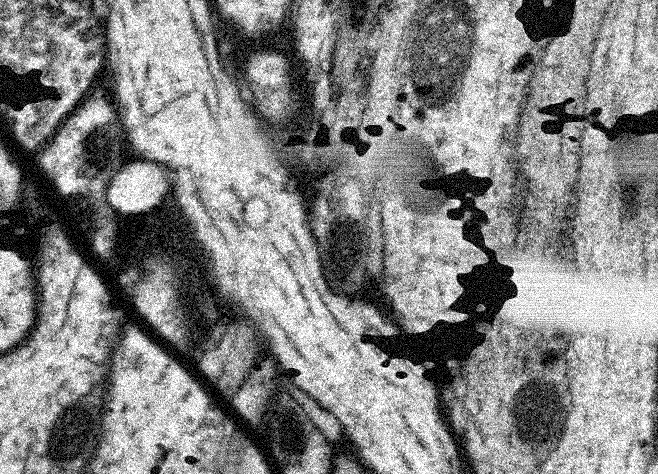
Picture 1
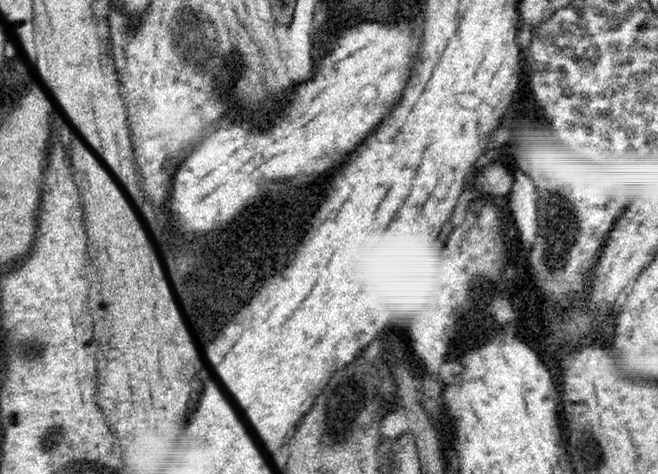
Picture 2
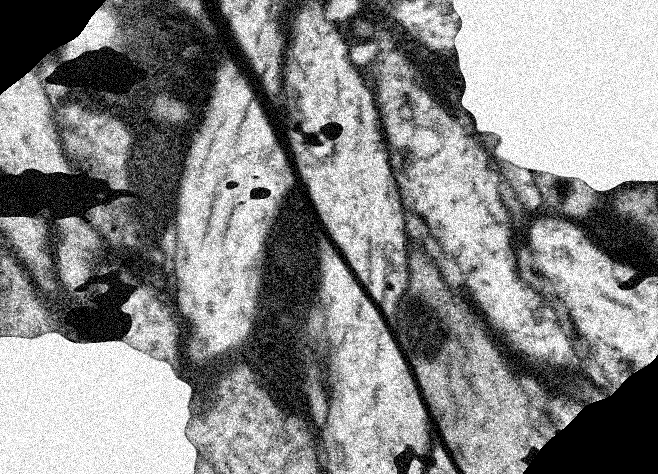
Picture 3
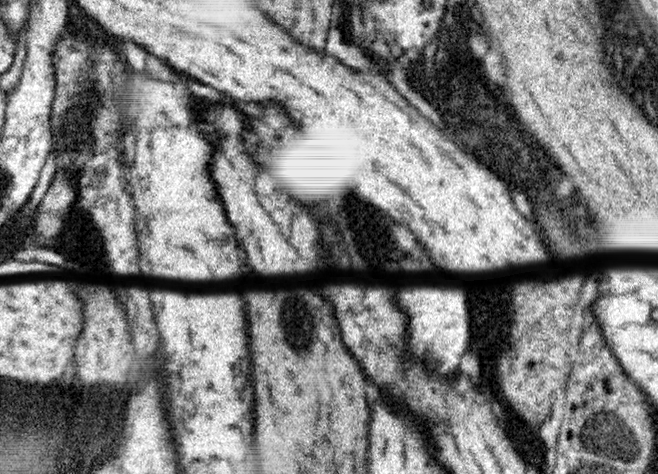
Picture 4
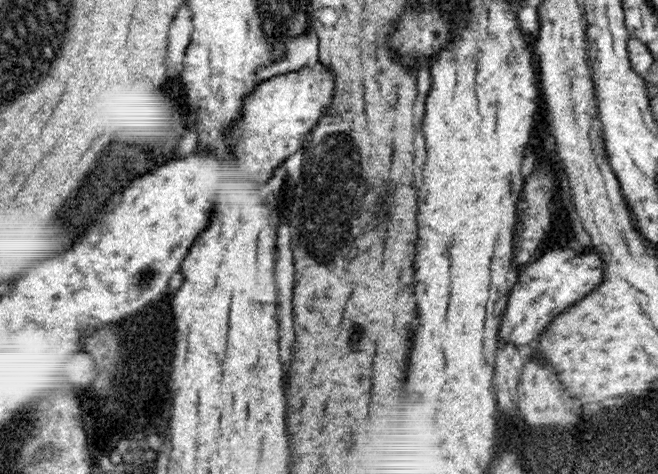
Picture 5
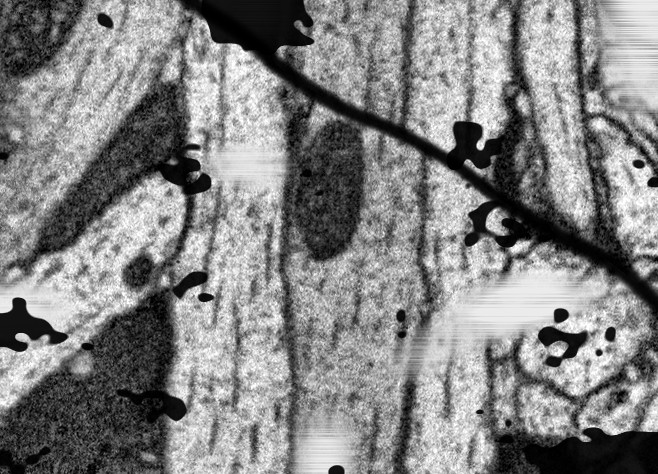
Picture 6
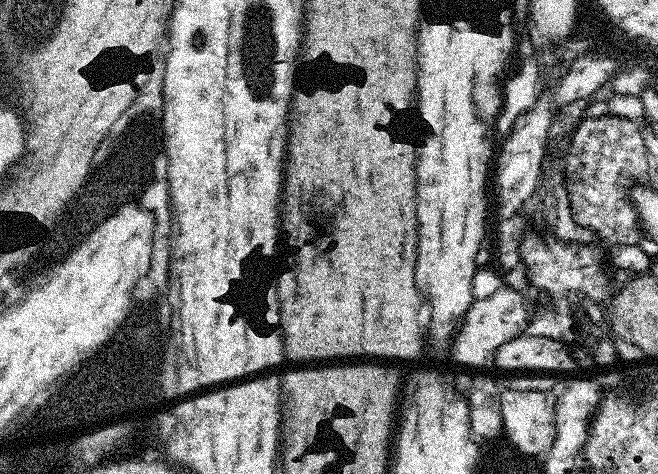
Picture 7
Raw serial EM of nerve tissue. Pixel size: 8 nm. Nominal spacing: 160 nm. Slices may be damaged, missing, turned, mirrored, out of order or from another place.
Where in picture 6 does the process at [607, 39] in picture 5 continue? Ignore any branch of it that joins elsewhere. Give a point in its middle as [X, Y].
[650, 217]

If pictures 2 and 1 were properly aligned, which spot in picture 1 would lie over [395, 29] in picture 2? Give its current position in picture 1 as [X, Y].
[250, 27]

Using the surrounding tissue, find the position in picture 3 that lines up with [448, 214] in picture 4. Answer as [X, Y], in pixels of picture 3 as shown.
[220, 272]

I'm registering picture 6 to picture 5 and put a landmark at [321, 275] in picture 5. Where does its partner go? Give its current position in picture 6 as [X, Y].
[328, 266]

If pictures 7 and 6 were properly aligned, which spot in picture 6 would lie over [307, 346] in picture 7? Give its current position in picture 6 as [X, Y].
[310, 318]

